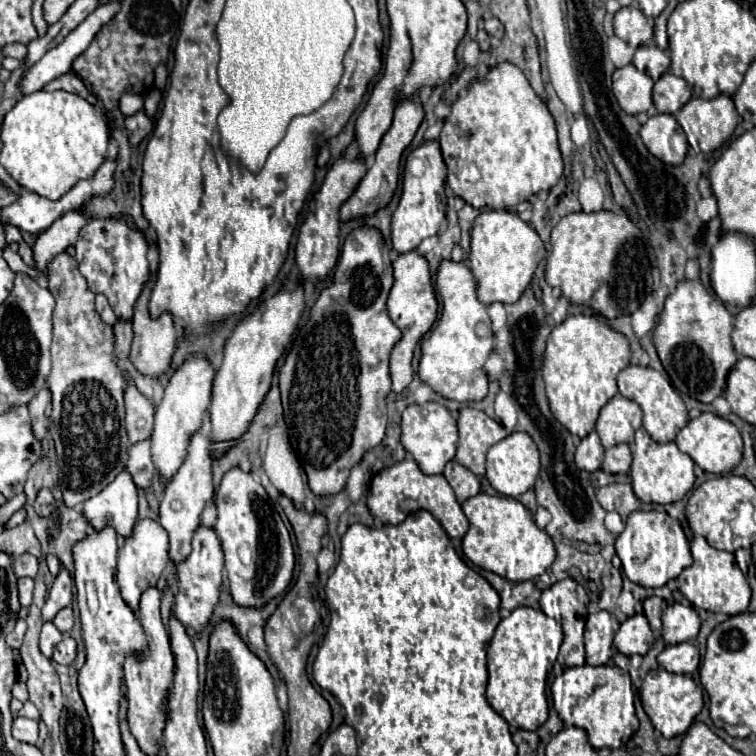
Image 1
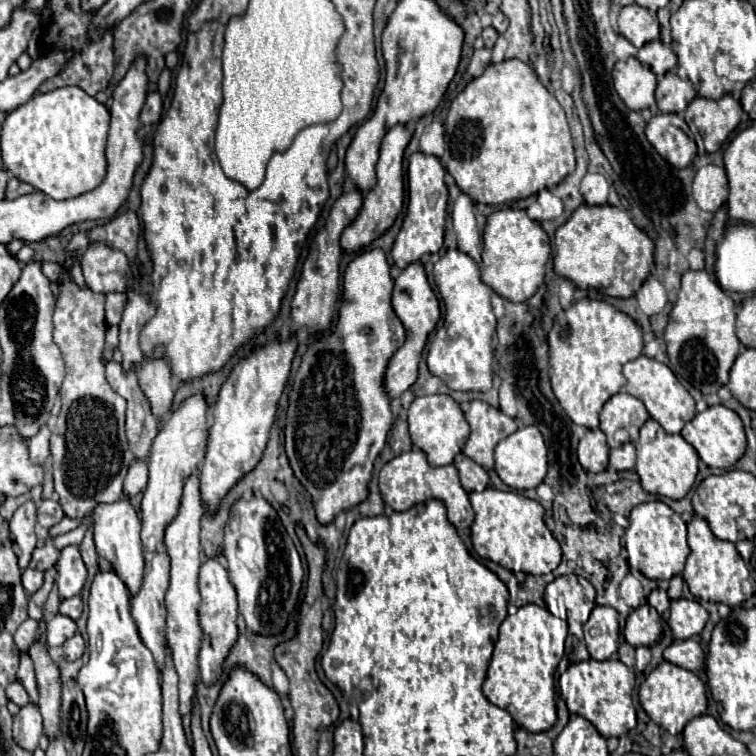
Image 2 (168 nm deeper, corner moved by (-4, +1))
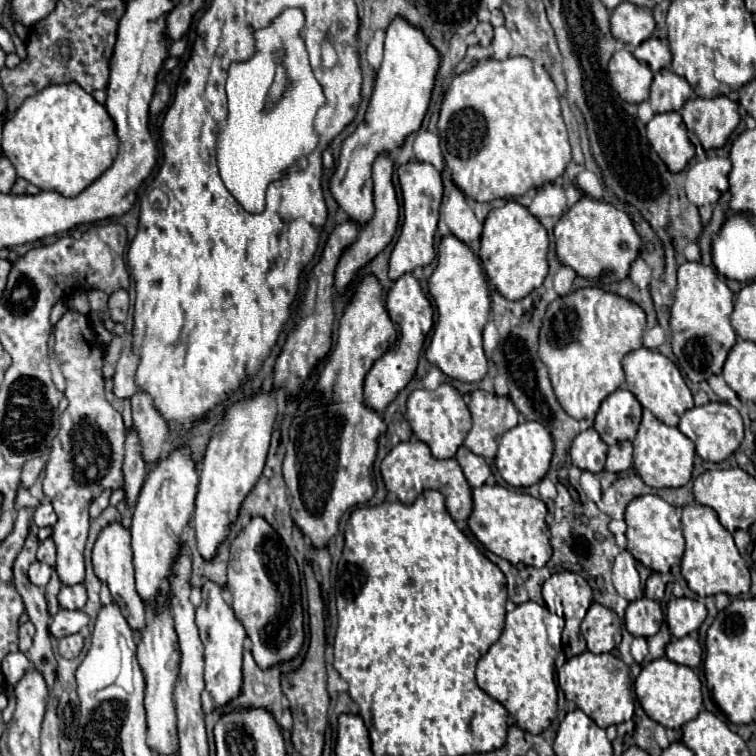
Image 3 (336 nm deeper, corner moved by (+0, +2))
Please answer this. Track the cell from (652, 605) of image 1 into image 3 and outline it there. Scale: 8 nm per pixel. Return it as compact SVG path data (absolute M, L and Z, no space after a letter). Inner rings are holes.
M652 573L652 577L646 581L646 587L644 587L644 595L656 603L660 603L664 599L664 583L660 579L658 573Z

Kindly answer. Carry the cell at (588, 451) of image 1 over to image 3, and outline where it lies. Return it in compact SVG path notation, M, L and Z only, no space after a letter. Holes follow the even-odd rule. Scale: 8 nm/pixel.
M586 429L574 439L570 447L570 457L576 467L592 473L600 473L604 469L606 451L608 451L608 445L600 439L596 429Z

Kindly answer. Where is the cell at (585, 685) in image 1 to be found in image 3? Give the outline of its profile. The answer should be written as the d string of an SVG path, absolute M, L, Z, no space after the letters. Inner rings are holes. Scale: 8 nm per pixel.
M563 651L555 661L557 683L570 703L582 709L596 725L620 725L634 716L634 691L628 665L610 653L594 655L590 651L567 659Z

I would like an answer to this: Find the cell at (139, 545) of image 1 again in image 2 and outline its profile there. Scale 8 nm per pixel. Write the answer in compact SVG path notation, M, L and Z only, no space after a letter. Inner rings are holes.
M154 552L148 558L142 588L140 588L140 592L136 596L132 596L132 616L134 616L134 622L138 626L138 634L140 634L142 642L150 648L160 672L164 668L164 658L166 658L166 606L164 606L164 594L168 590L168 570L170 570L168 554L166 552Z

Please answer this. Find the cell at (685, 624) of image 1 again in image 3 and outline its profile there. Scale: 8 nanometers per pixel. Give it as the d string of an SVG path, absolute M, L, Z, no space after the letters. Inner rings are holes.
M670 599L666 605L666 623L674 637L686 637L706 619L706 607L694 599Z

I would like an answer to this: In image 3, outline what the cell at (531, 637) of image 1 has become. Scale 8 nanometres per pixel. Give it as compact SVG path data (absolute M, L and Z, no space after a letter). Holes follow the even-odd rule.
M528 601L506 613L506 625L500 639L480 657L476 681L482 691L502 703L514 717L516 725L528 733L542 733L556 717L556 681L554 659L562 651L560 635L564 619L550 613L546 607Z

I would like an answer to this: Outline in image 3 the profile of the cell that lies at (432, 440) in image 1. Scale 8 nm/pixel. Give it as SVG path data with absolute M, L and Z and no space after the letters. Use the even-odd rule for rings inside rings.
M442 383L434 391L418 389L412 391L406 403L406 419L414 431L414 435L426 443L436 459L450 459L456 455L456 449L462 445L464 437L472 427L470 411L462 399L462 395L448 383Z

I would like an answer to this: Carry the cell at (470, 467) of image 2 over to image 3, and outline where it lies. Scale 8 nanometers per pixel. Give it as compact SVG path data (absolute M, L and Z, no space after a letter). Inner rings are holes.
M464 445L456 453L456 461L460 463L460 467L464 471L464 477L468 479L470 487L480 487L490 477L490 465L484 461L484 457L474 455Z

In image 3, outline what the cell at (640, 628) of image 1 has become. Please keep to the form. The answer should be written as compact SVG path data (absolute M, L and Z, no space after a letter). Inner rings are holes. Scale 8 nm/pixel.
M640 597L628 605L624 625L634 637L652 637L662 625L662 609L656 601Z

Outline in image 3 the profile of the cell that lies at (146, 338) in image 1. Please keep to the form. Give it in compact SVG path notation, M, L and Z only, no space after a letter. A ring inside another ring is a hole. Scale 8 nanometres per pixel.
M136 391L132 395L132 419L134 427L144 441L144 461L152 463L162 455L162 447L168 441L170 429L164 415L156 409L152 395L146 391Z

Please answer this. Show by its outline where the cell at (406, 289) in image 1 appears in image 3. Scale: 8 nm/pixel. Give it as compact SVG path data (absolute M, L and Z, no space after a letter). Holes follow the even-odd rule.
M404 273L402 277L398 277L394 281L394 285L392 285L392 289L388 291L388 297L386 297L386 311L388 311L390 319L394 321L394 325L398 327L400 339L398 339L396 347L392 347L388 353L384 353L372 365L372 369L368 371L368 377L364 381L366 403L368 403L368 407L376 409L378 413L384 413L388 403L414 377L424 339L426 339L426 335L428 335L428 331L432 329L432 323L434 323L434 309L432 309L430 301L426 299L426 295L422 293L422 287L420 287L418 279L412 273Z

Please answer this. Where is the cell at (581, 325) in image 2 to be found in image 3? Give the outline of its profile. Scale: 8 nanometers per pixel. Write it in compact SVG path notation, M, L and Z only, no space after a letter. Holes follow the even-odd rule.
M598 287L572 291L550 303L540 329L540 359L548 367L558 403L570 417L594 421L600 403L624 387L622 357L642 347L644 327L646 315L636 303Z

